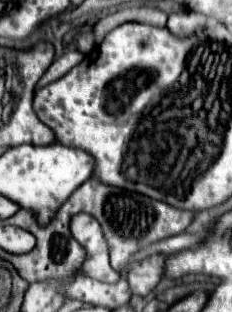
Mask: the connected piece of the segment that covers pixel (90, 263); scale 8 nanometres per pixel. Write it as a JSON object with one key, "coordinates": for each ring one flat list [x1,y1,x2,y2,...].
{"coordinates":[[86,213,75,215,70,222,70,231,86,251,80,273,104,283,116,283,120,275,110,267,106,239,98,221]]}

